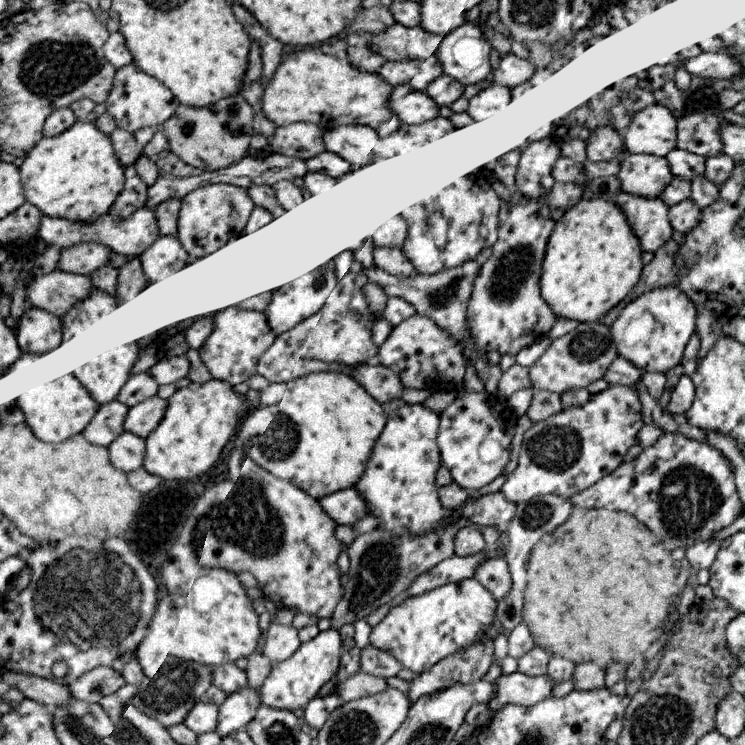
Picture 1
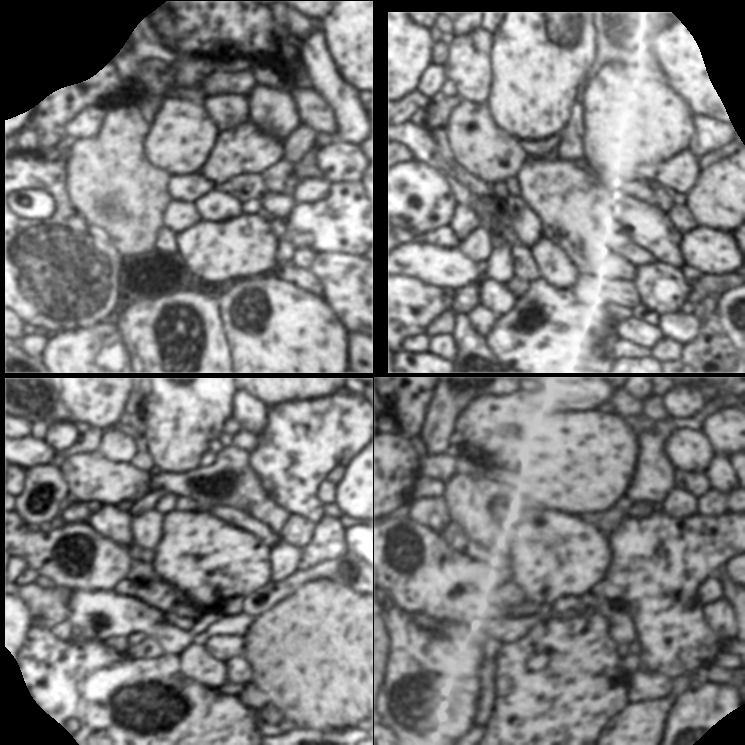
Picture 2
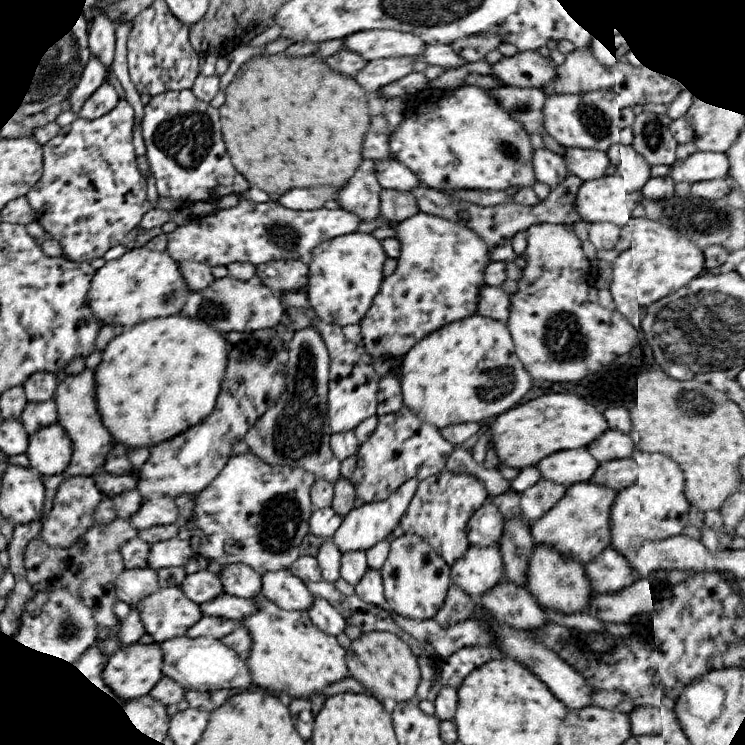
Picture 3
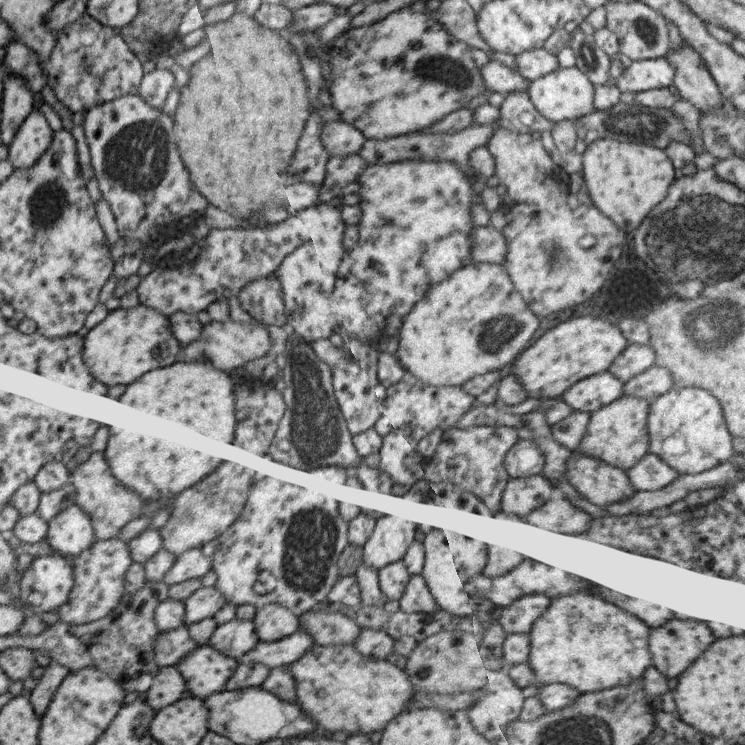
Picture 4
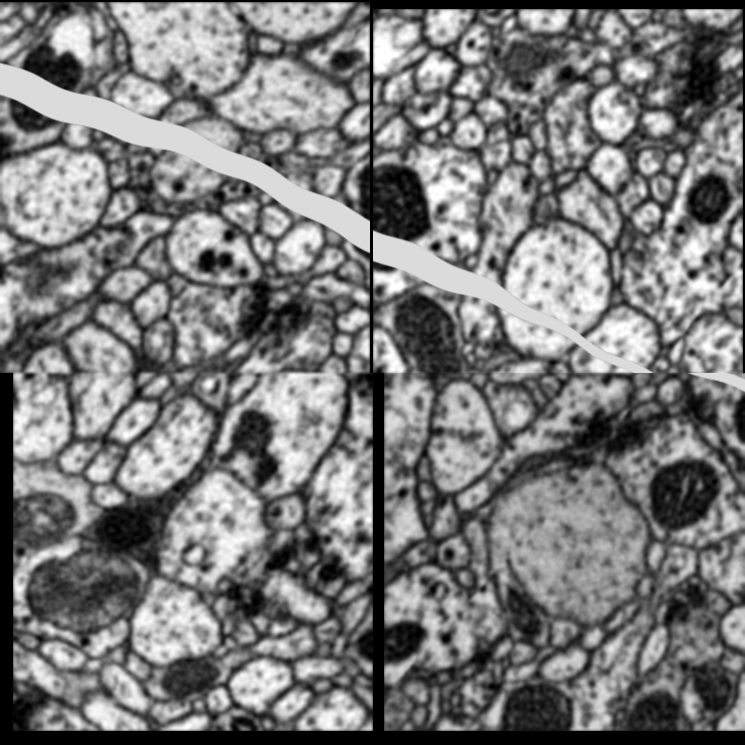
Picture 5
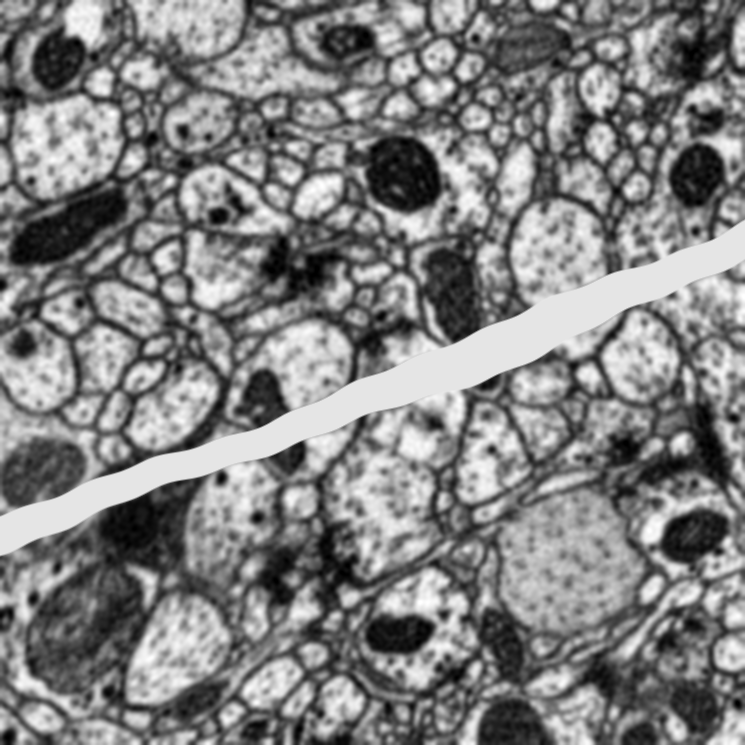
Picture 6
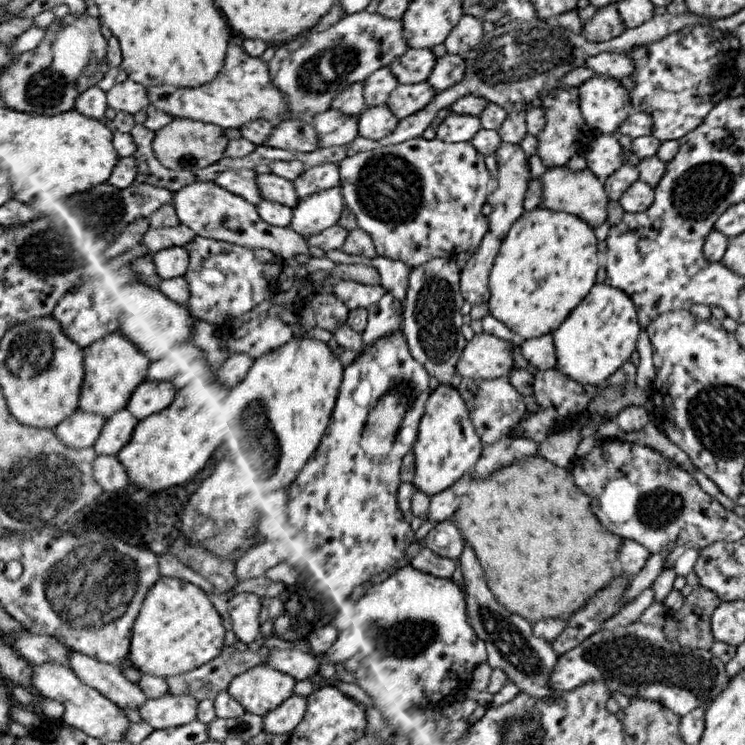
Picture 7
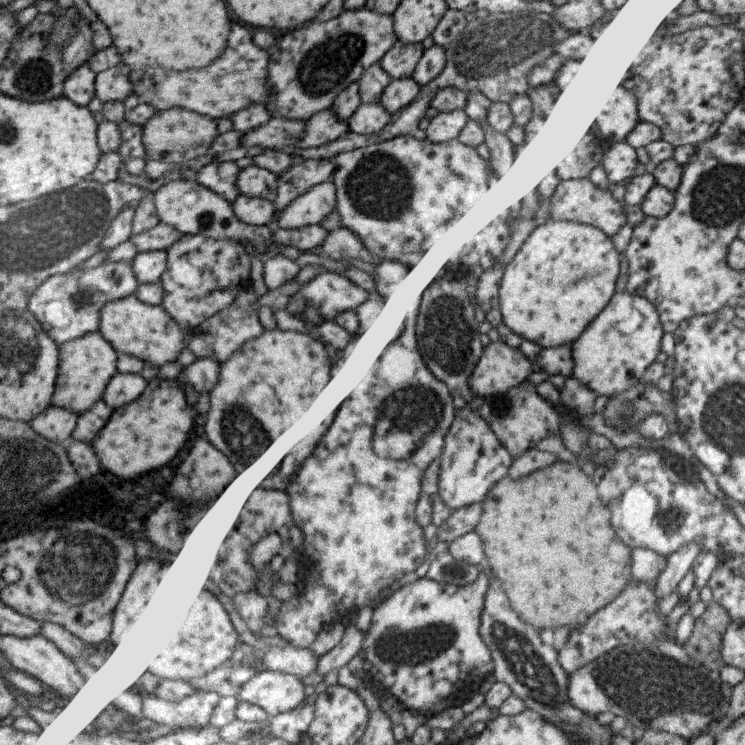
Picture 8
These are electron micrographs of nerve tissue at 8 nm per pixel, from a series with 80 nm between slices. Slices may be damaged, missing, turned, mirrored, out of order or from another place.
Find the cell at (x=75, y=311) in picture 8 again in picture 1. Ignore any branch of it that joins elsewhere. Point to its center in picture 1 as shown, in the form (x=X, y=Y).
(x=40, y=332)

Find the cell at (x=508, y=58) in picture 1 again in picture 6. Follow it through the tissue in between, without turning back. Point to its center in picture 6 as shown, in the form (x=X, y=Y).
(x=470, y=65)

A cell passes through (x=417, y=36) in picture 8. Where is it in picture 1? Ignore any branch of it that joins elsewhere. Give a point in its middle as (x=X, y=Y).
(x=450, y=10)

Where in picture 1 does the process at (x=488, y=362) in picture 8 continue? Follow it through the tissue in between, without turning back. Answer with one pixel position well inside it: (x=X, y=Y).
(x=570, y=363)

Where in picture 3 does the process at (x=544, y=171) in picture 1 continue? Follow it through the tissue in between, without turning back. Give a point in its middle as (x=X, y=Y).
(x=156, y=510)

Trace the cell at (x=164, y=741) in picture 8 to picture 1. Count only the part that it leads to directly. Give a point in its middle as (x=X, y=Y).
(x=238, y=710)

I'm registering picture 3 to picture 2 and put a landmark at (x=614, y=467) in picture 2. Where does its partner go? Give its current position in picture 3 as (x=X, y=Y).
(x=114, y=390)

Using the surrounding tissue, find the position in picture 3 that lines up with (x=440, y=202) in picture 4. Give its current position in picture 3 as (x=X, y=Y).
(x=472, y=261)

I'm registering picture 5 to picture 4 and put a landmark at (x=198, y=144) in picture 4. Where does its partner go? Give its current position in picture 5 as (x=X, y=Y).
(x=623, y=520)

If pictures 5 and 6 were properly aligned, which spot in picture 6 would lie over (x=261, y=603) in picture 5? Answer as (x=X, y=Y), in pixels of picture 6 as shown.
(x=282, y=594)

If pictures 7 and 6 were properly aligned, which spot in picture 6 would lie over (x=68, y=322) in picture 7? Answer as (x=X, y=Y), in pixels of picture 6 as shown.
(x=54, y=319)

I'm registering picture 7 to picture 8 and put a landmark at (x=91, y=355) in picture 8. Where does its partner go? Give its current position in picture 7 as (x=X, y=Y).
(x=116, y=364)

